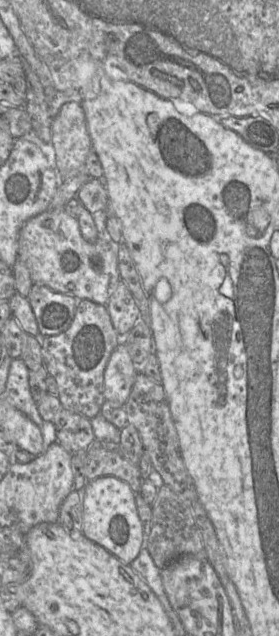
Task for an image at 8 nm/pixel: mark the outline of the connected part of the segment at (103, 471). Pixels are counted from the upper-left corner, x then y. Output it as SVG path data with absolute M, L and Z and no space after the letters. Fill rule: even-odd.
M95 440L86 448L86 461L84 473L89 481L100 476L115 476L126 481L134 493L140 493L142 481L139 464L133 464L124 455L119 443Z

